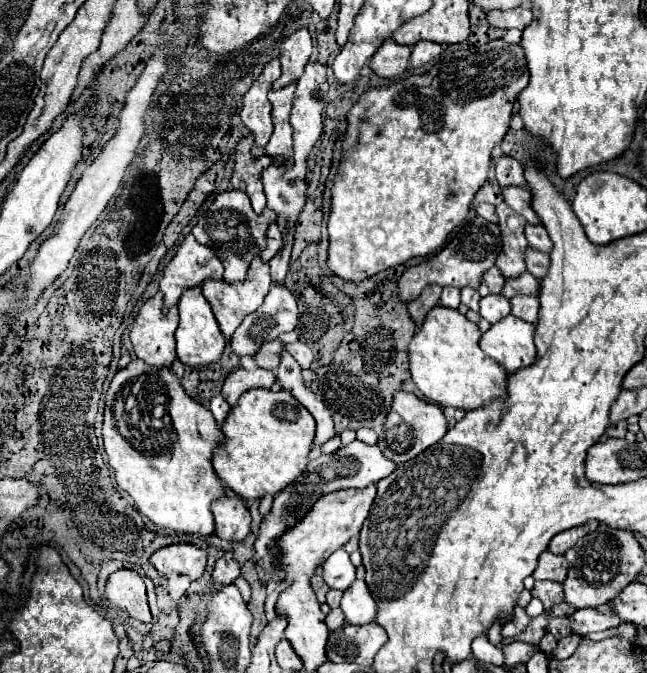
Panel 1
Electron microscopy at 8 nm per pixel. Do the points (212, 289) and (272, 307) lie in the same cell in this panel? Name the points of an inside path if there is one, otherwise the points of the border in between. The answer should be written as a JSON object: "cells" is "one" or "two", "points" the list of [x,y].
{"cells":"two","points":[[230,339],[235,330],[241,325],[241,322],[263,304],[272,281]]}

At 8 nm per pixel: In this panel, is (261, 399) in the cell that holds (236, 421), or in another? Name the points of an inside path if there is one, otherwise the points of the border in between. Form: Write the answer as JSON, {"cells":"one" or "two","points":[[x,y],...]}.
{"cells":"one","points":[[242,419]]}

